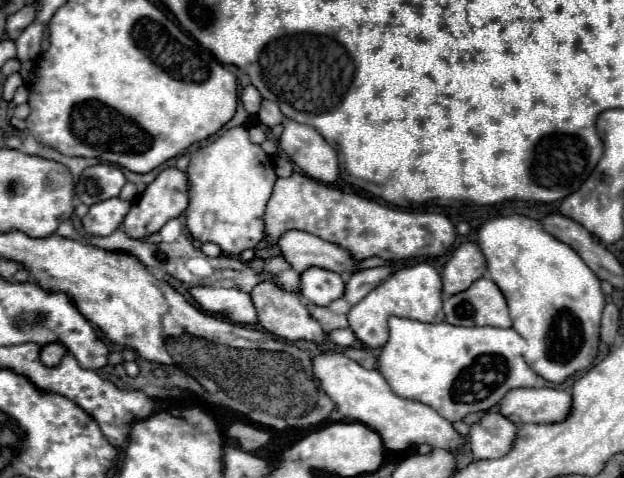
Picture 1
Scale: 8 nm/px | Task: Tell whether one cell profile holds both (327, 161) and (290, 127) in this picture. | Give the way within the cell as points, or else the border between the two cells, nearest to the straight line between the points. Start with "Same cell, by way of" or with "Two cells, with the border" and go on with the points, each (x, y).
Same cell, by way of (315, 138)

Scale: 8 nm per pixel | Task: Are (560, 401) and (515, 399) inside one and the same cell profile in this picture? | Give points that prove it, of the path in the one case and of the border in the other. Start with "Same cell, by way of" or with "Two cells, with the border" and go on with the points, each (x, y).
Same cell, by way of (558, 399)

